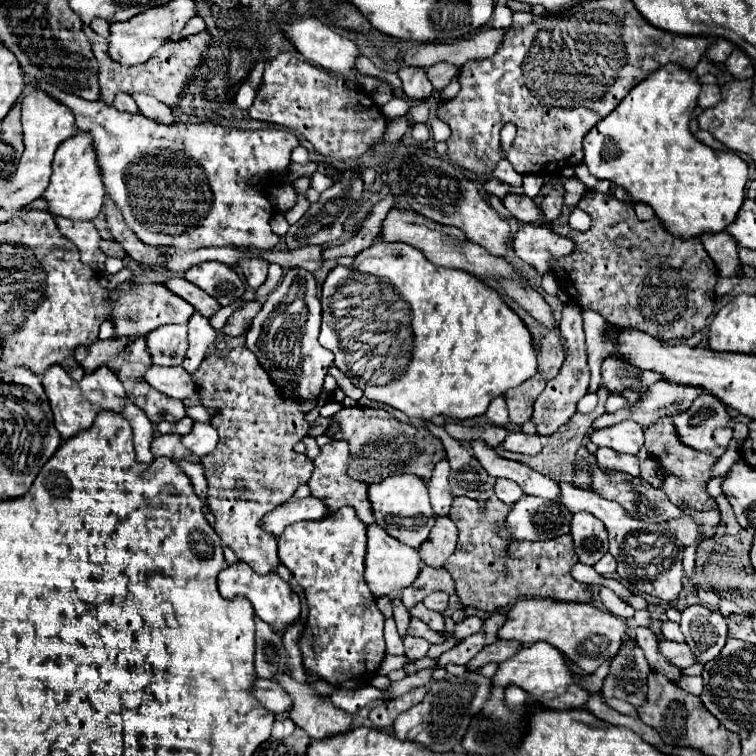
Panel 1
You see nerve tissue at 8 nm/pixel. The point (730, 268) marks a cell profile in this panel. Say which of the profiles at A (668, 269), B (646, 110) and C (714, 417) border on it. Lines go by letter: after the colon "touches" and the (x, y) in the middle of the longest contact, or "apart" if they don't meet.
A: touches (709, 256)
B: touches (712, 233)
C: apart

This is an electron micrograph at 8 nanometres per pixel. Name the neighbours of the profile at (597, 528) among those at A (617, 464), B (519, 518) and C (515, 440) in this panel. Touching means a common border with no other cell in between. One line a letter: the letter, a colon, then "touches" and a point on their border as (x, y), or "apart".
A: apart
B: touches (569, 523)
C: apart

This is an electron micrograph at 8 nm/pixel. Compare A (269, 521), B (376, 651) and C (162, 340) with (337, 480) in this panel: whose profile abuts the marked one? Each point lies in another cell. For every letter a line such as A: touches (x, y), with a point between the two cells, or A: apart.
A: touches (321, 503)
B: touches (354, 511)
C: apart

